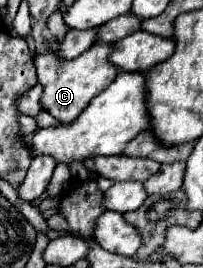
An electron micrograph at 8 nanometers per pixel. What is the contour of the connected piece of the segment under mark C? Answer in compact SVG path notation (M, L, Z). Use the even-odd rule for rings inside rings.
M95 43L89 51L85 51L83 55L71 61L63 61L51 55L37 55L35 57L37 81L43 85L41 107L49 111L53 117L57 117L61 123L75 121L89 105L89 101L97 97L107 85L111 85L111 81L121 73L119 69L115 69L115 65L111 65L111 61L107 61L107 57L111 55L111 49L113 45Z

